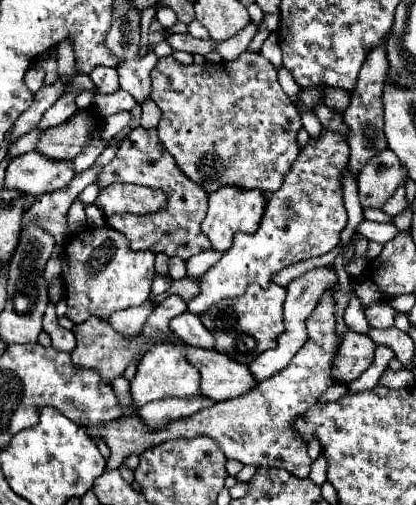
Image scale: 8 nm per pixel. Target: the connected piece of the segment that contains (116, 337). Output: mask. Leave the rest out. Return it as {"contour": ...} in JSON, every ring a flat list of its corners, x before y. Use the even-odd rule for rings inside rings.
{"contour":[[91,317,89,321,81,323,81,325,75,325,75,337,77,337,77,347,71,351,71,357,73,357,73,363,79,365,79,367,93,367,99,371,101,379,105,383,111,383,115,377,123,375,125,367,135,363,135,355,137,355,137,349,143,347,143,335,139,335,135,341,131,341,131,345,127,347,127,339,123,339,107,321,101,321,97,317]]}

